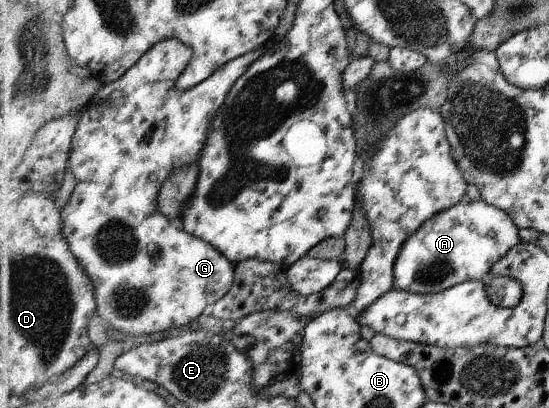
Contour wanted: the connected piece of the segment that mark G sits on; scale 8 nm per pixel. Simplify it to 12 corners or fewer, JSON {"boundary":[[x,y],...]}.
{"boundary":[[269,45],[179,88],[152,48],[84,107],[63,232],[129,337],[202,319],[236,264],[159,208]]}

